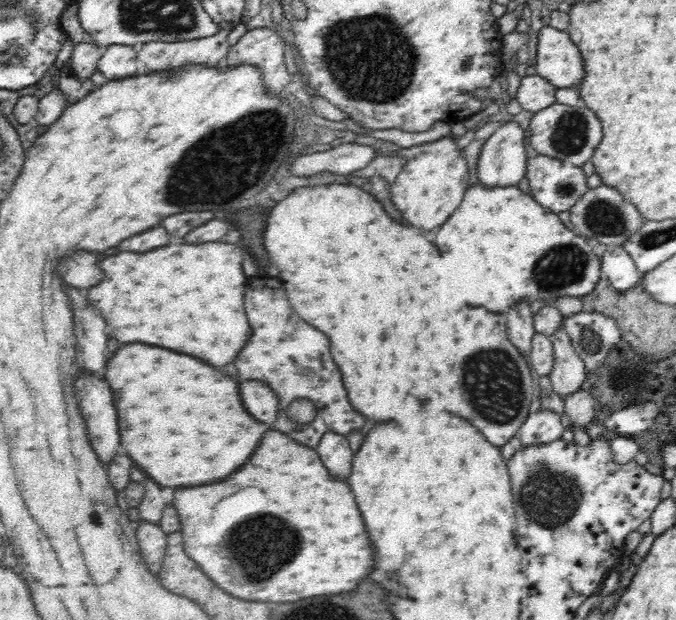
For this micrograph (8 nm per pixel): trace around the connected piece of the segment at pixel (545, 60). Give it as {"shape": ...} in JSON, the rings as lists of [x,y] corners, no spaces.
{"shape":[[[542,28],[536,61],[538,74],[558,88],[579,88],[587,80],[586,56],[567,30]]]}

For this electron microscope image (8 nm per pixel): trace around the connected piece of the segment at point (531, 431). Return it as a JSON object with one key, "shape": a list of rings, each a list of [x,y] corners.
{"shape":[[[541,407],[536,412],[529,412],[518,432],[522,443],[541,443],[560,438],[567,429],[562,424],[564,422],[562,415],[560,412],[546,407]]]}

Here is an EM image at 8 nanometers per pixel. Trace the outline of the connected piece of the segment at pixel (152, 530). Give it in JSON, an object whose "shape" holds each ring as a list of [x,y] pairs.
{"shape":[[[142,518],[136,523],[136,536],[141,546],[141,557],[156,573],[167,552],[169,533],[164,531],[159,522]]]}

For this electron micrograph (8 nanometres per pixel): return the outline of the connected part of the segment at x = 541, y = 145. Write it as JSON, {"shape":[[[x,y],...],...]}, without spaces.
{"shape":[[[556,103],[539,110],[534,113],[530,130],[529,142],[538,153],[572,161],[581,167],[592,161],[592,156],[606,136],[603,120],[594,109],[583,103],[575,106]]]}

